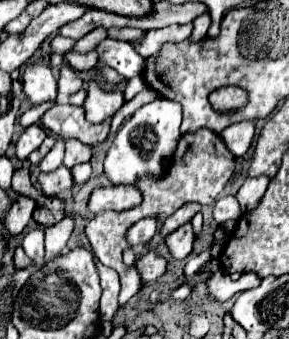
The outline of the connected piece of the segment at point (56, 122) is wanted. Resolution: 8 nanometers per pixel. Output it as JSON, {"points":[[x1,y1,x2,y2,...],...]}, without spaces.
{"points":[[53,105,43,117,43,125,65,139,75,137,87,145,103,143,109,135,109,121,93,125,85,119,85,109,75,105]]}

